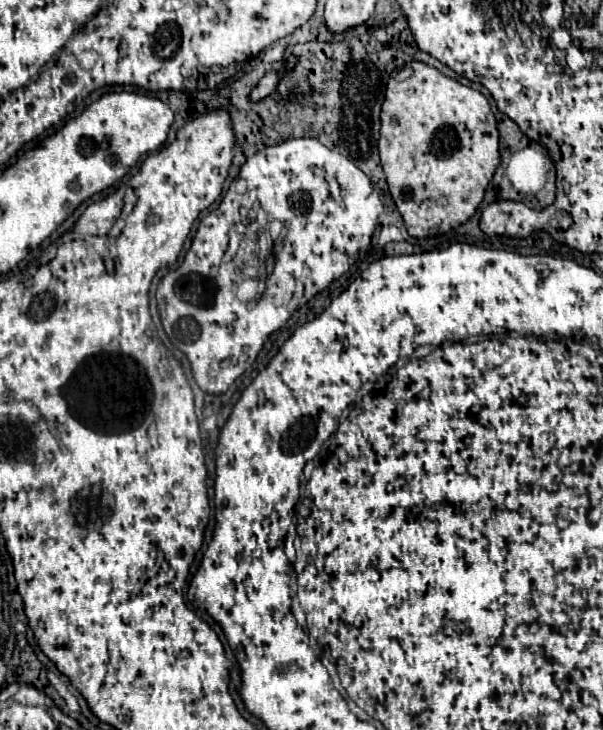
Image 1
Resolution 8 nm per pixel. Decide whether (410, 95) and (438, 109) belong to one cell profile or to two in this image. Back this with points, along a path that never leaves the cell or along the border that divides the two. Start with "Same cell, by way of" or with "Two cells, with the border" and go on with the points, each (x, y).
Same cell, by way of (425, 103)

